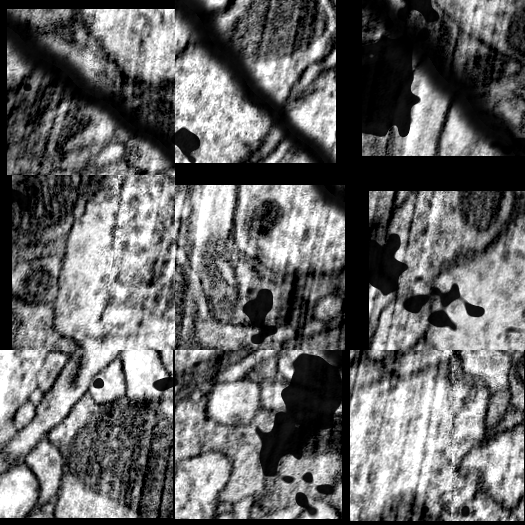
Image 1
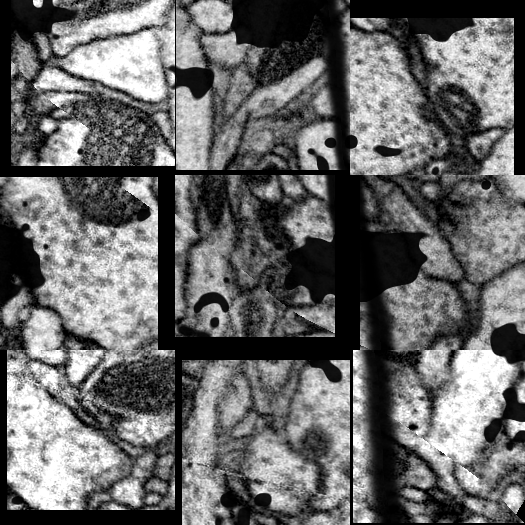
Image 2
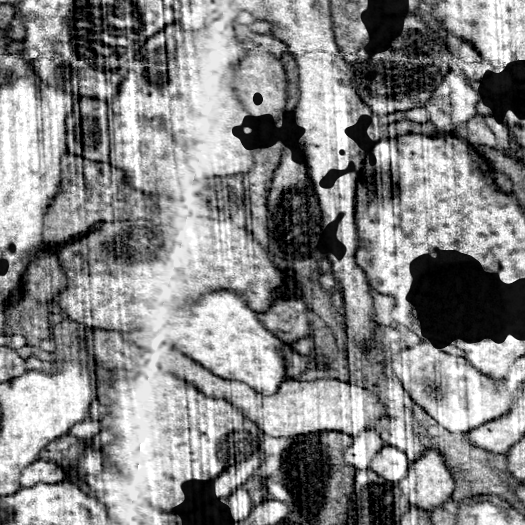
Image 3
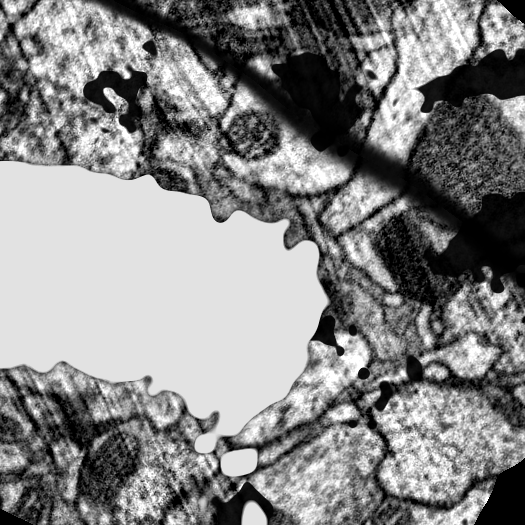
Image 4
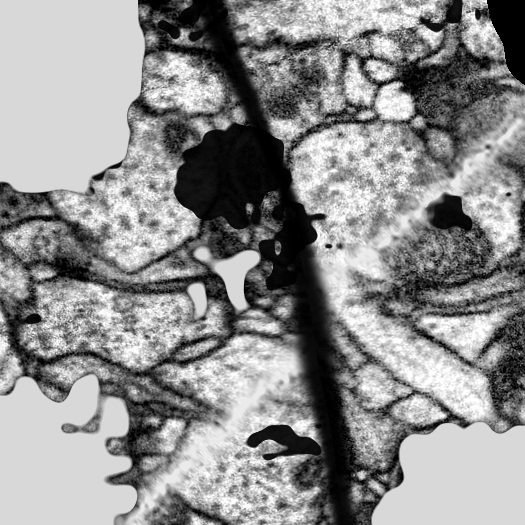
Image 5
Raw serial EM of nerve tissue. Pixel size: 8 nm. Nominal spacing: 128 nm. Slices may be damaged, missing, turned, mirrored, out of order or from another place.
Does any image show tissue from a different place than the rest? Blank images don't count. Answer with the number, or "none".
none

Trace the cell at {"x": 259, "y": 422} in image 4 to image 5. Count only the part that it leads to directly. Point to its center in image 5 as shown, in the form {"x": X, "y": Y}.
{"x": 251, "y": 376}

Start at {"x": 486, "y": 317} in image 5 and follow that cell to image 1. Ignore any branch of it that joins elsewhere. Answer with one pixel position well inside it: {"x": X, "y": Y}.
{"x": 145, "y": 378}

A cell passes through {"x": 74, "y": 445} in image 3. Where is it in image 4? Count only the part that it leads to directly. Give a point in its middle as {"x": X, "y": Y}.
{"x": 439, "y": 439}

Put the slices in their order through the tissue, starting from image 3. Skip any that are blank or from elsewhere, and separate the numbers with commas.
3, 2, 5, 4, 1

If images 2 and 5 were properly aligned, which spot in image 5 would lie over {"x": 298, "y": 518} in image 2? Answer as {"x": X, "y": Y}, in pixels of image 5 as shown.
{"x": 159, "y": 58}

